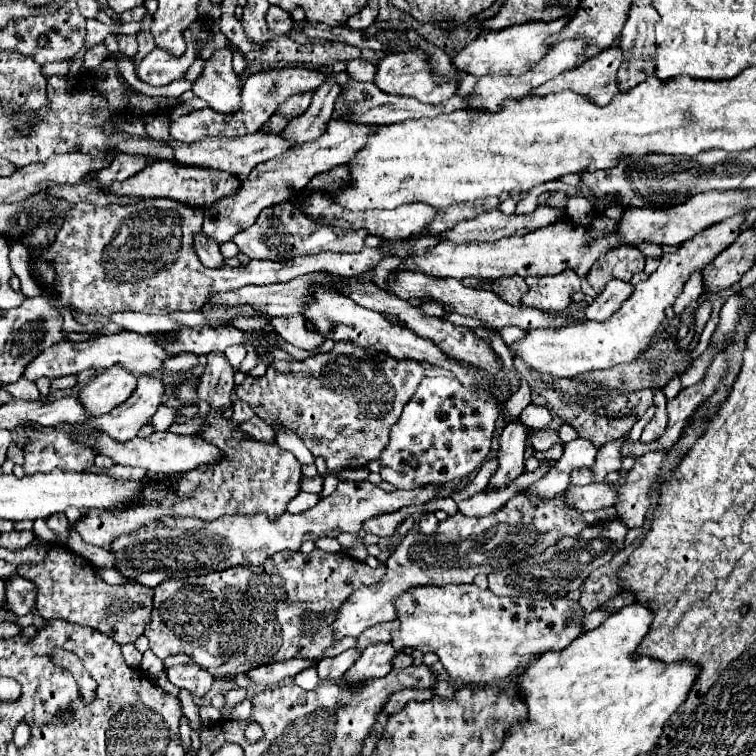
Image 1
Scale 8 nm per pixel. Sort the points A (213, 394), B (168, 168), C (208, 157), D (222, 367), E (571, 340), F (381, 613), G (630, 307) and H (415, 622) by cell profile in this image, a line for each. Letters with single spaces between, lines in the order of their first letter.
A D
B
C
E G
F
H

